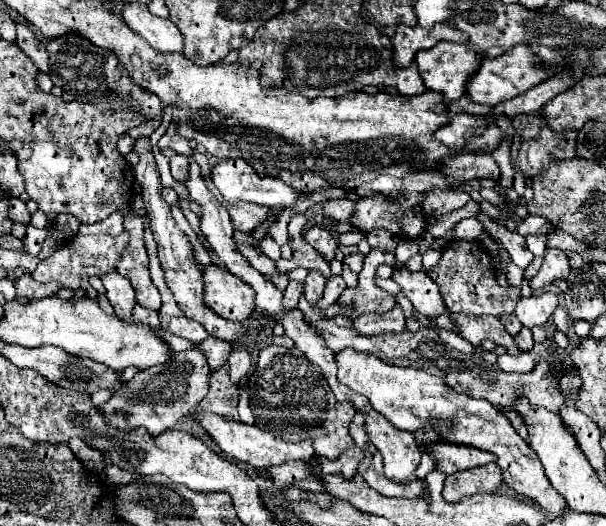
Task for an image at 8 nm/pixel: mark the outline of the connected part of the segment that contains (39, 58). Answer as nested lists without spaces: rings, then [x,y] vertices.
[[[16,24],[16,44],[18,48],[32,58],[32,62],[38,66],[40,72],[48,72],[48,52],[44,48],[44,44],[40,42],[40,38],[34,34],[34,30],[28,24]]]

